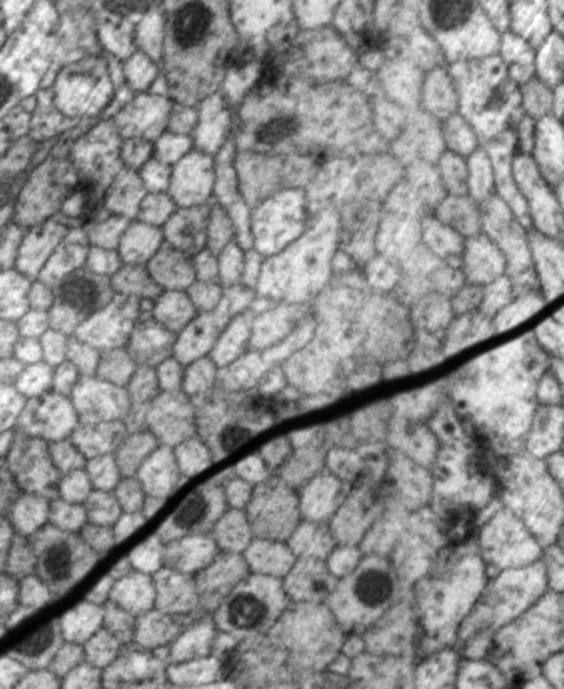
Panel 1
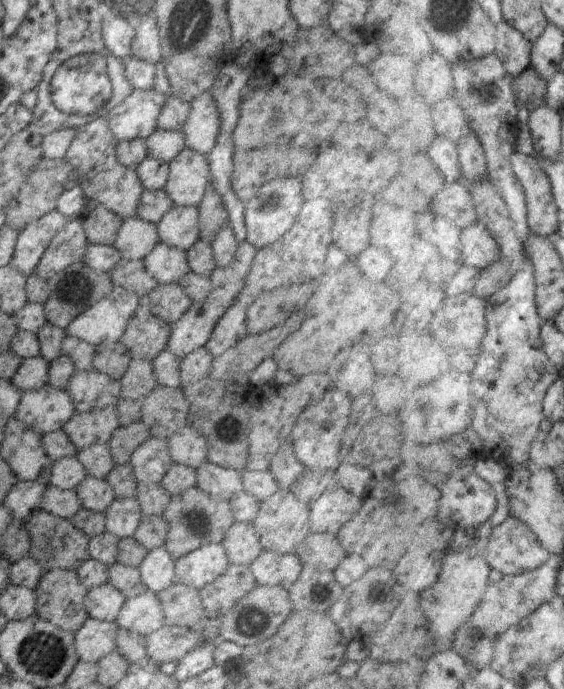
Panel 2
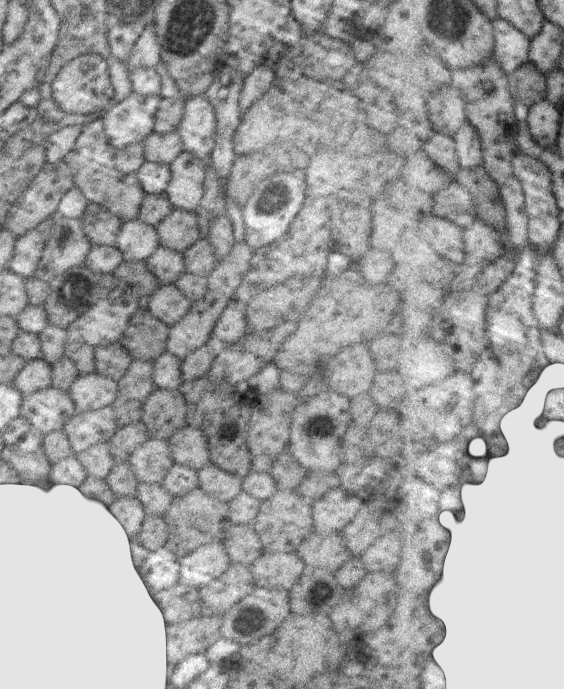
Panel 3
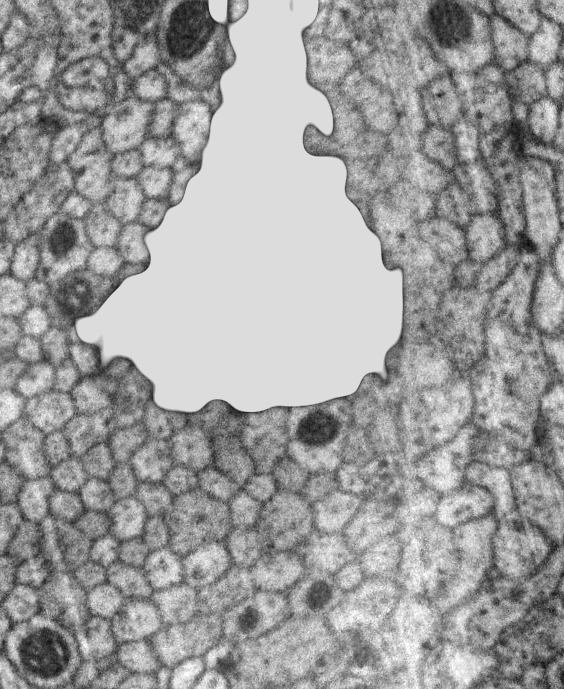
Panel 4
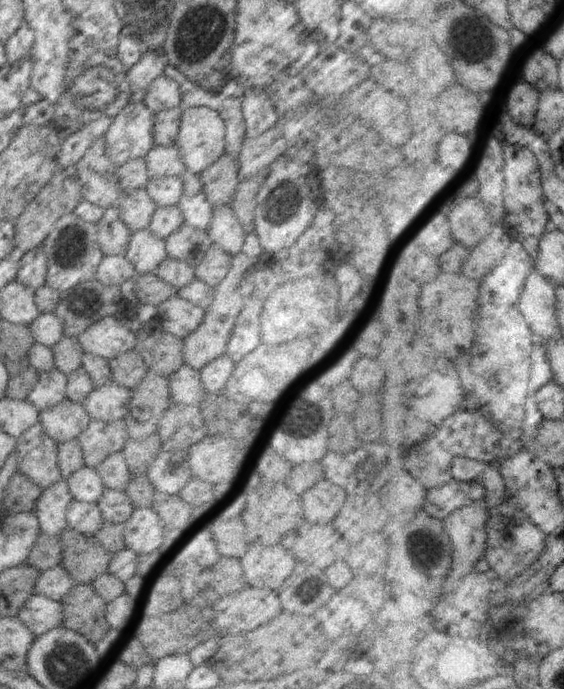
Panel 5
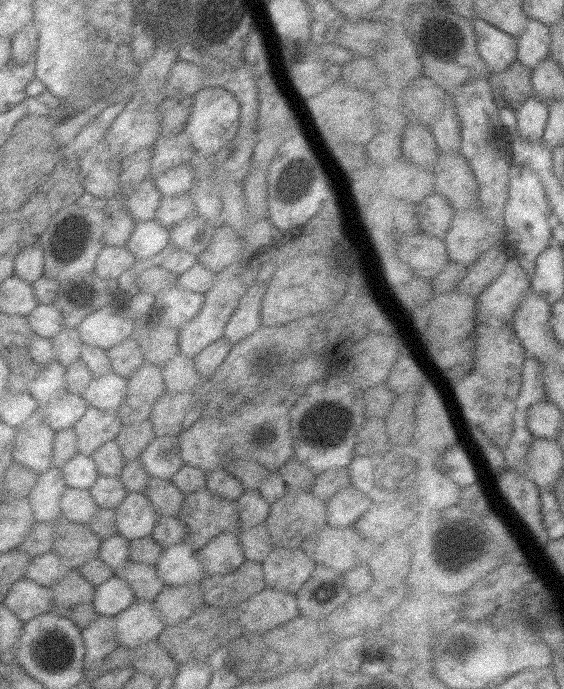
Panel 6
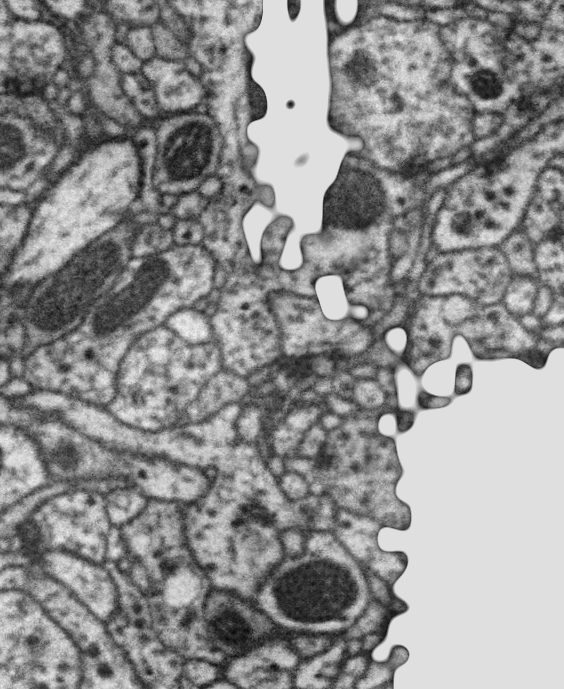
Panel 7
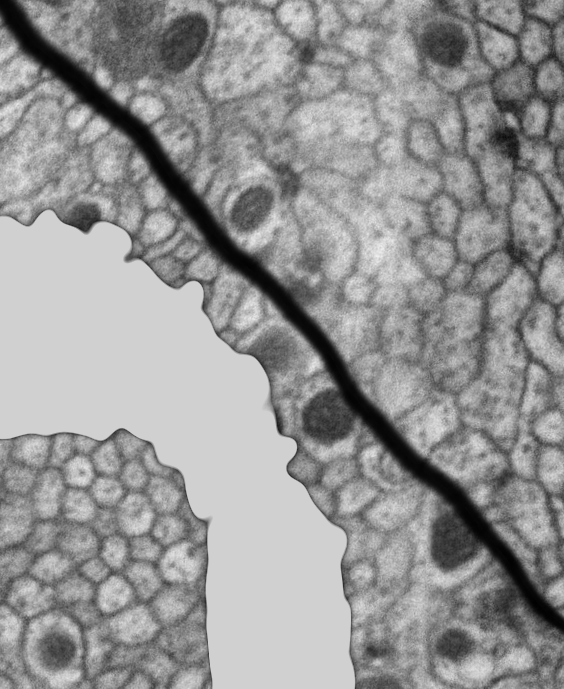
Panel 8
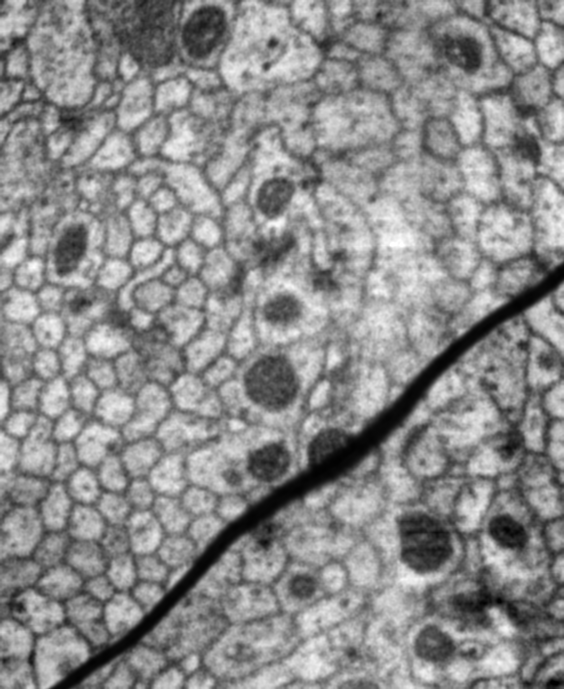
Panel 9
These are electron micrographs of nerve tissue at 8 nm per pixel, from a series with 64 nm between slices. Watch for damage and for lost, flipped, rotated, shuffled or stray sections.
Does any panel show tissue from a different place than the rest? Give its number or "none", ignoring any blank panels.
7

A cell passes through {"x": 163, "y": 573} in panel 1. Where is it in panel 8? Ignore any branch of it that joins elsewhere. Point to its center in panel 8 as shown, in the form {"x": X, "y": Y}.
{"x": 172, "y": 606}

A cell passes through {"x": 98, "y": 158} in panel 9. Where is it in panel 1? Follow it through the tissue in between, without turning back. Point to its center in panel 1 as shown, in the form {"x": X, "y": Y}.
{"x": 146, "y": 116}

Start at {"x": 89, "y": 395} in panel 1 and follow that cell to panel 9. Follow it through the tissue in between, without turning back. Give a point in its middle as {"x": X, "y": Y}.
{"x": 115, "y": 408}

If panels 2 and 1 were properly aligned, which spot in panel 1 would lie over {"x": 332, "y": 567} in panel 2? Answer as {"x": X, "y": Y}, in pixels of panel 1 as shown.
{"x": 327, "y": 559}

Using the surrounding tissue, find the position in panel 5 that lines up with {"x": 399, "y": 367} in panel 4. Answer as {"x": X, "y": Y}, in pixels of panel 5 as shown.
{"x": 381, "y": 355}

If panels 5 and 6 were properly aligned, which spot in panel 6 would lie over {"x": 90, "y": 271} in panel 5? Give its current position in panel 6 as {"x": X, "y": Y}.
{"x": 87, "y": 262}

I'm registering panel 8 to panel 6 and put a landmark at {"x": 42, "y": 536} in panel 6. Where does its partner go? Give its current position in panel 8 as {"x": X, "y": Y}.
{"x": 41, "y": 535}

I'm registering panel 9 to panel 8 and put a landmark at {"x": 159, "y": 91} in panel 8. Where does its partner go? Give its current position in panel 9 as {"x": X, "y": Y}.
{"x": 182, "y": 78}

